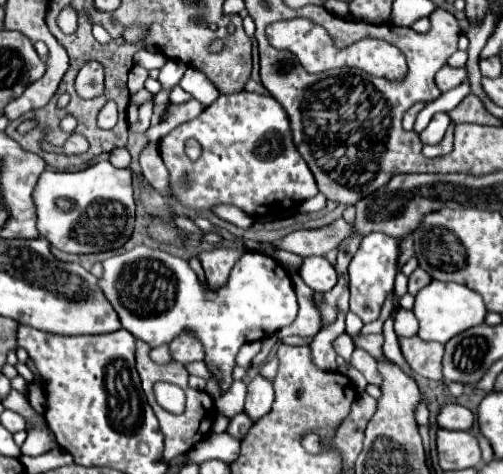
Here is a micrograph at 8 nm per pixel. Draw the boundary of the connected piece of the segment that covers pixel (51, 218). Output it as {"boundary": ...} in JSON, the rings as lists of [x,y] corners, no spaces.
{"boundary":[[[100,161],[82,171],[52,171],[46,169],[34,187],[34,205],[38,215],[40,237],[48,239],[52,247],[66,253],[100,253],[122,247],[134,229],[134,197],[132,171],[116,169],[110,161]]]}

